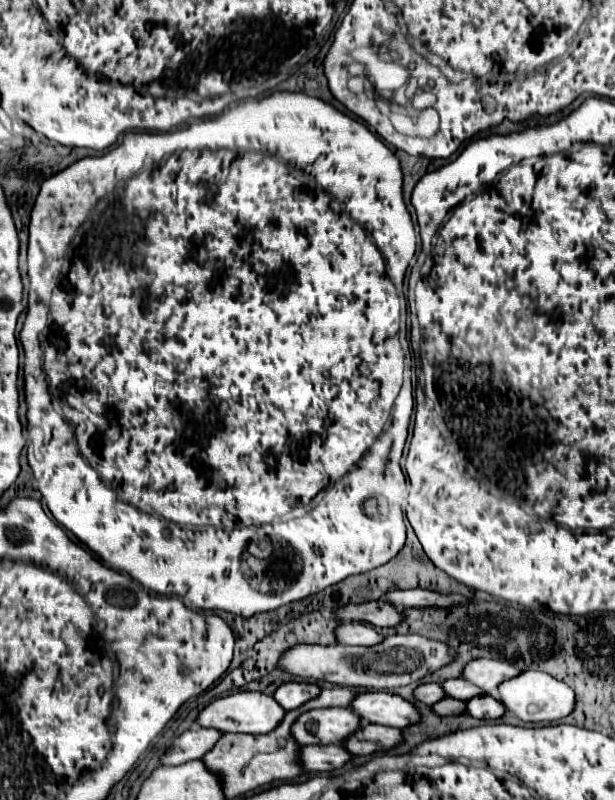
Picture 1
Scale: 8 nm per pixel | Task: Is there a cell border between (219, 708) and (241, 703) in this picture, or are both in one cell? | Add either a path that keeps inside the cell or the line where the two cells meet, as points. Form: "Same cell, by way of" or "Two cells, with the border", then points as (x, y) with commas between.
Same cell, by way of (230, 702)

